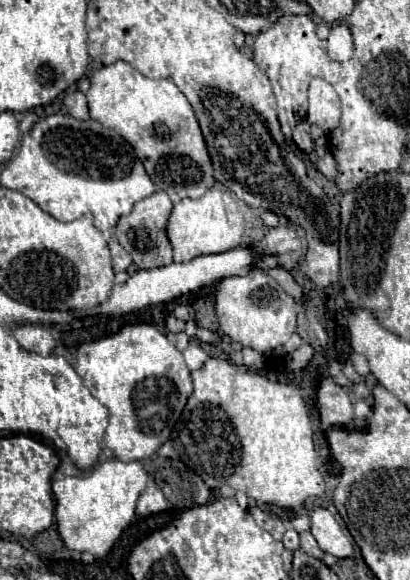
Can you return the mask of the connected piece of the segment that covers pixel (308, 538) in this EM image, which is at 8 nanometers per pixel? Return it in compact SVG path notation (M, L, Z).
M310 531L300 533L300 545L302 545L300 549L304 553L308 553L310 557L316 557L316 559L322 559L324 557L324 551L318 547L318 543L316 543L316 539L314 539L314 535Z

